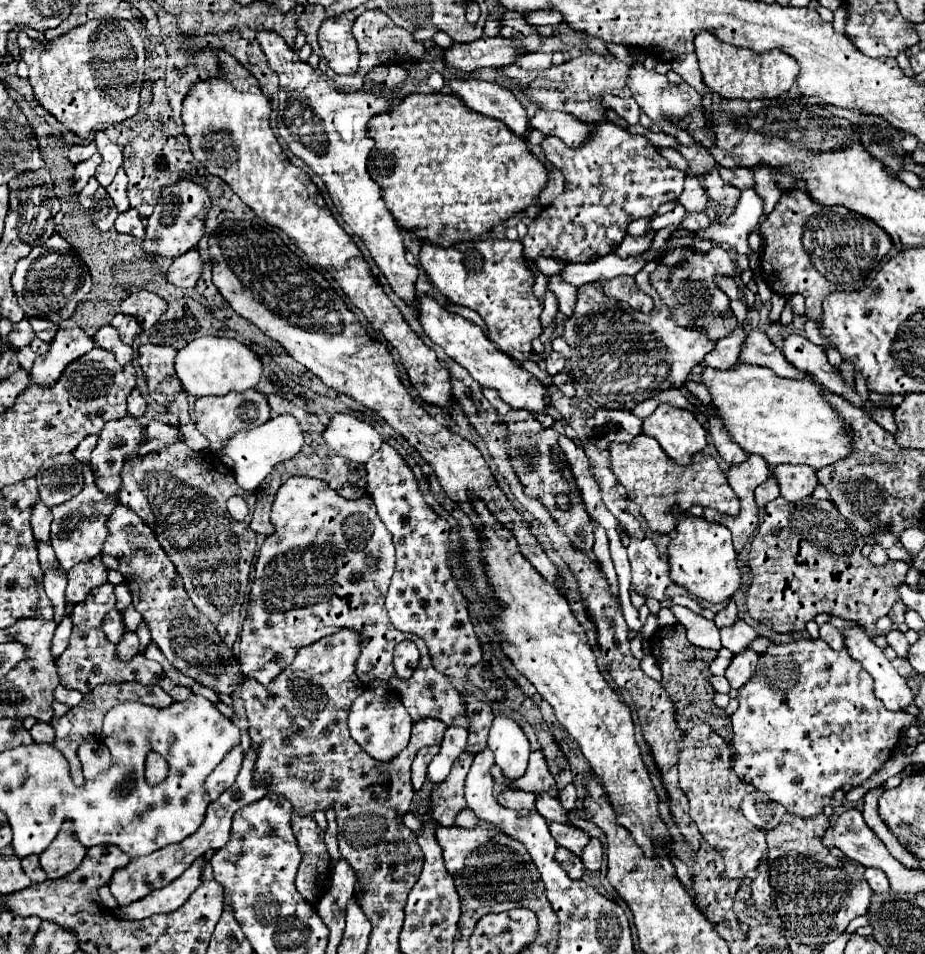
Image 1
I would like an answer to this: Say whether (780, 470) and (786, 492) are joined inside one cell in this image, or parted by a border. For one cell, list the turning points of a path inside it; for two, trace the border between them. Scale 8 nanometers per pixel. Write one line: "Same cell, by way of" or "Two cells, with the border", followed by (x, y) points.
Same cell, by way of (785, 481)

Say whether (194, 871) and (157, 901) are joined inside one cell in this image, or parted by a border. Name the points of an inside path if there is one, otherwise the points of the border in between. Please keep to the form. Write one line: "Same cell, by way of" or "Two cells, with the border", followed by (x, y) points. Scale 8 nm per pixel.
Same cell, by way of (178, 890)

